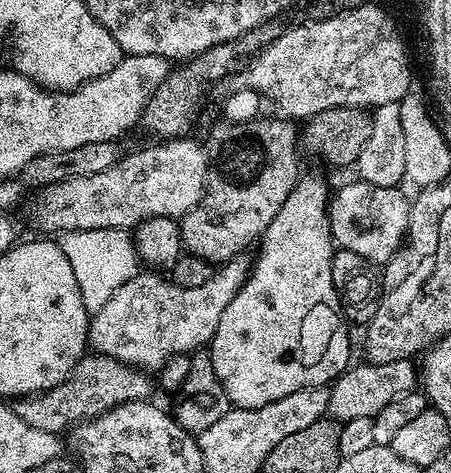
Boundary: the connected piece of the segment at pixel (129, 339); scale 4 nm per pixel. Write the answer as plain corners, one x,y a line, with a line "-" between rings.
240,254
218,265
205,286
194,290
177,286
151,270
143,270
125,281
89,320
89,344
98,355
112,356
122,364
144,370
159,370
175,353
194,353
210,345
225,306
251,275
253,260

